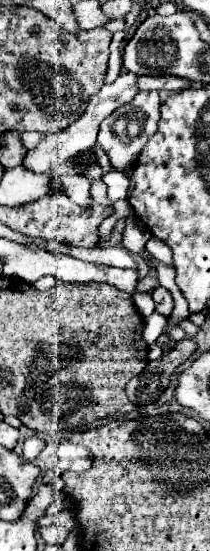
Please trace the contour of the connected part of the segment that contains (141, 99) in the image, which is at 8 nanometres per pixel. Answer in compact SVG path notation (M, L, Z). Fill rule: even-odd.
M138 92L128 104L116 108L106 120L102 120L98 142L104 148L104 152L108 154L110 164L116 170L122 170L128 162L136 162L138 152L144 148L144 144L150 140L150 136L154 136L158 116L160 116L158 108L160 108L158 92Z

